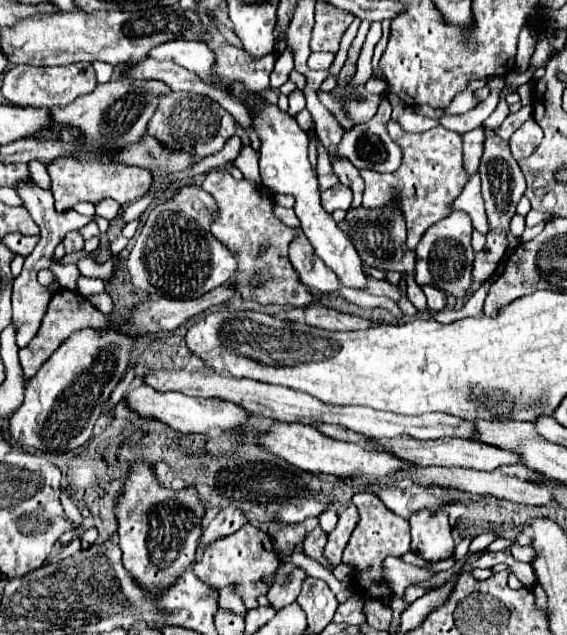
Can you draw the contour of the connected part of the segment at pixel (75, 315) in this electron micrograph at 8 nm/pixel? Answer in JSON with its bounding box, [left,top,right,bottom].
[18,289,108,377]

